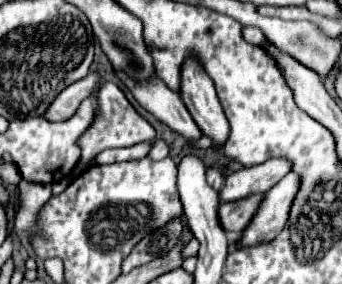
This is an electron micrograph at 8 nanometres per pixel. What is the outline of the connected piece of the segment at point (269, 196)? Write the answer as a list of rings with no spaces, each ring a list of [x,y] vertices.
[[[292,172],[286,174],[286,178],[282,178],[276,186],[272,186],[264,194],[250,224],[242,230],[242,236],[238,238],[236,246],[244,248],[244,246],[254,246],[274,240],[278,232],[284,228],[284,224],[288,222],[288,212],[298,192],[298,186],[300,186],[300,178]]]

